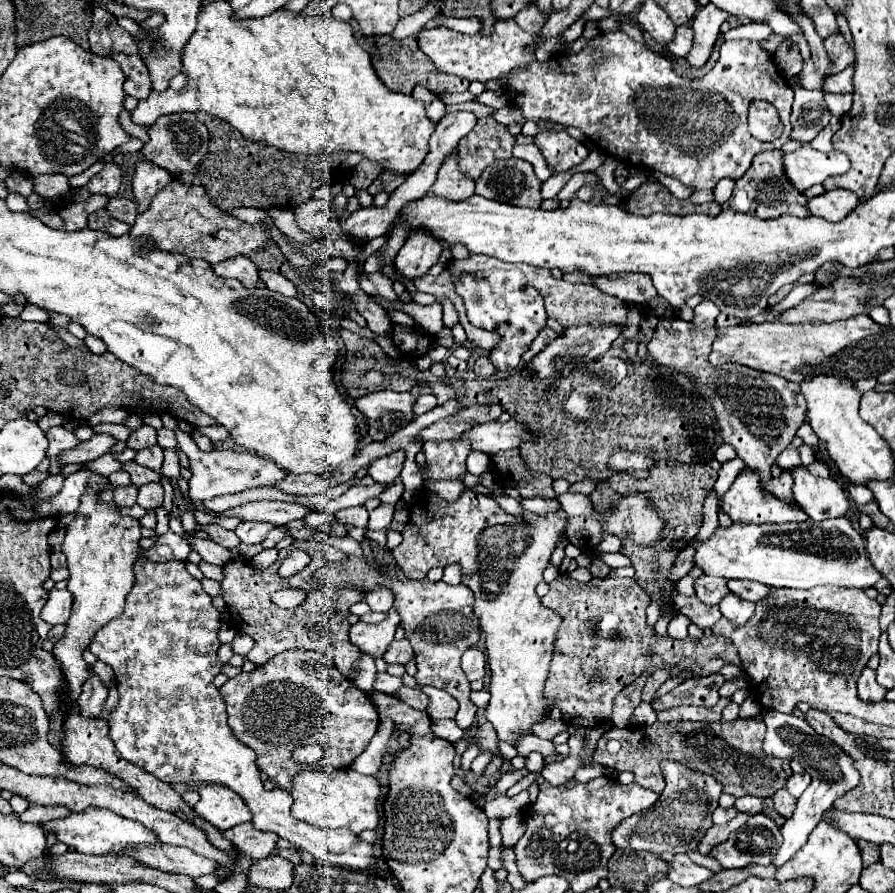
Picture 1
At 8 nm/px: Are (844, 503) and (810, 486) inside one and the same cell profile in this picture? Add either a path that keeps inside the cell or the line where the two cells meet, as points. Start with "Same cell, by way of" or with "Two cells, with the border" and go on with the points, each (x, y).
Same cell, by way of (827, 499)

